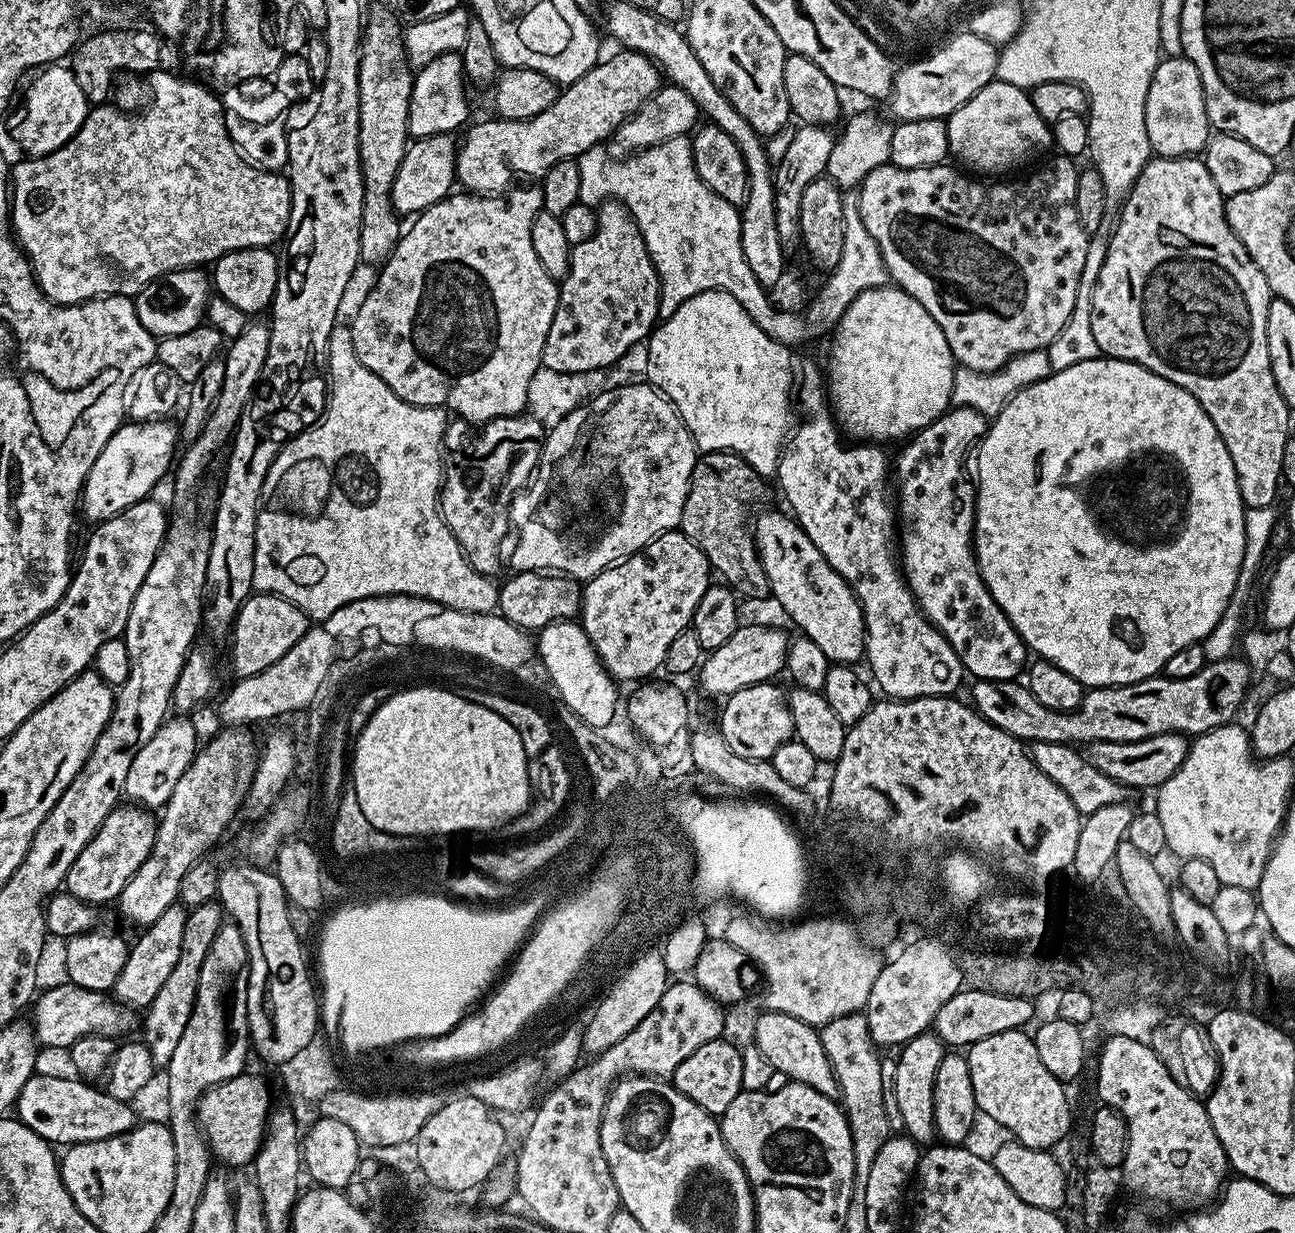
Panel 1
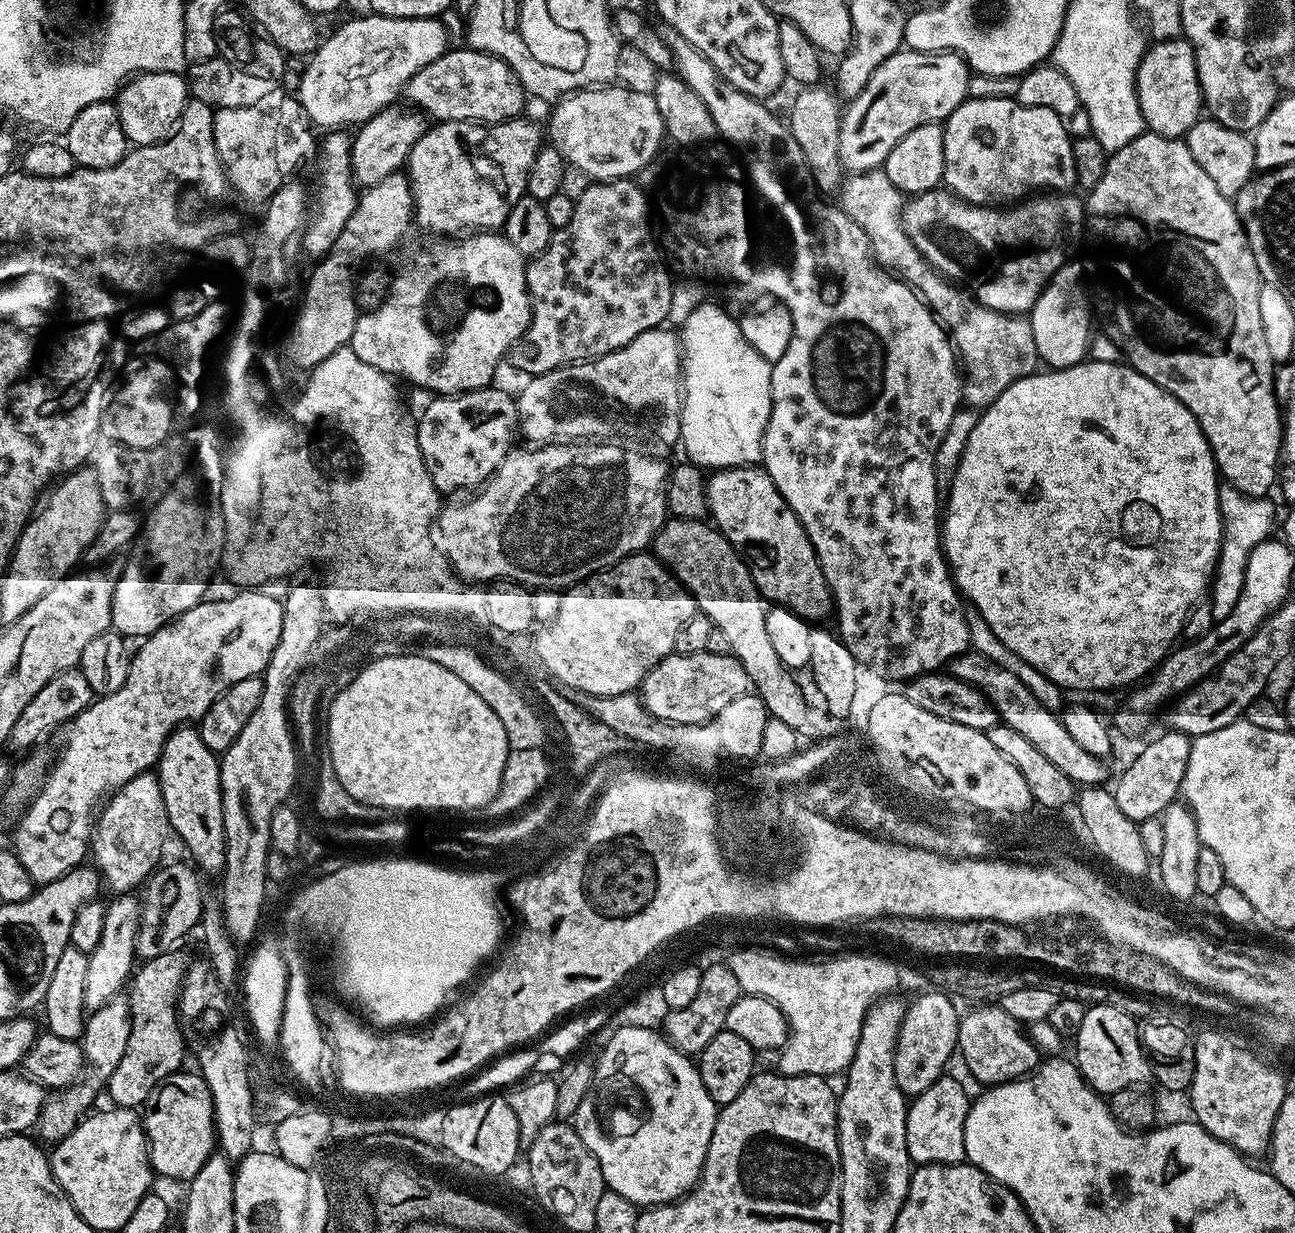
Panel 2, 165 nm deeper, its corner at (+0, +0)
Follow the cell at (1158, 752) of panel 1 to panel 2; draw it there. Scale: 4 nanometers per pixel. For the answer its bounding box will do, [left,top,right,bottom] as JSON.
[950,650,1105,786]

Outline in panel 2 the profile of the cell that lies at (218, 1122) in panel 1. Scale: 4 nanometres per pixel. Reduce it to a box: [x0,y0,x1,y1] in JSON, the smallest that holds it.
[142,1070,217,1182]

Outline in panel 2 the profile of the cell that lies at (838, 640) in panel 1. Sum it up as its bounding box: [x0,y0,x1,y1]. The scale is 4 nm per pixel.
[706,467,834,622]

